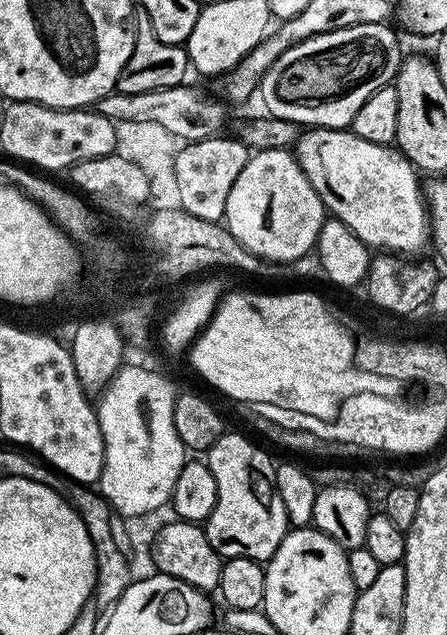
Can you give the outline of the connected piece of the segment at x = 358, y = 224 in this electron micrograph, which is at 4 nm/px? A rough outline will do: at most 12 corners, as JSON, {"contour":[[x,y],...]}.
{"contour":[[313,127],[293,154],[368,249],[429,247],[420,172],[391,145]]}

